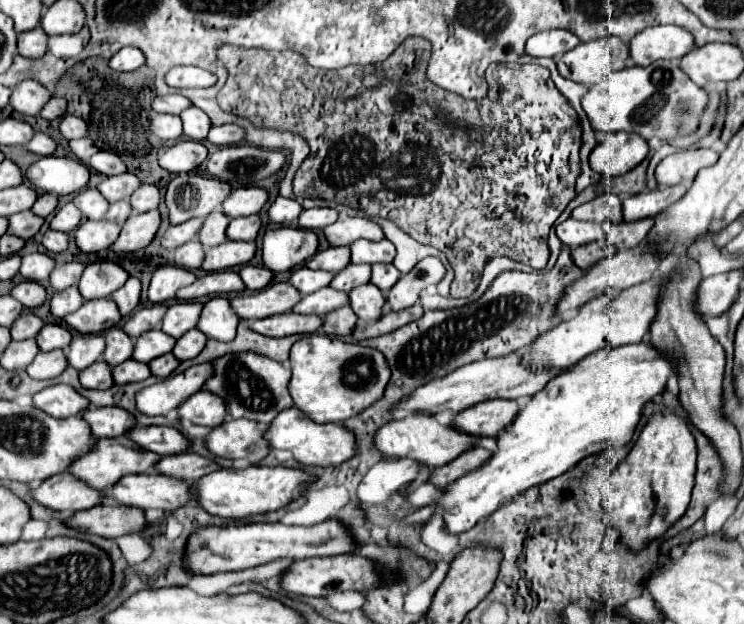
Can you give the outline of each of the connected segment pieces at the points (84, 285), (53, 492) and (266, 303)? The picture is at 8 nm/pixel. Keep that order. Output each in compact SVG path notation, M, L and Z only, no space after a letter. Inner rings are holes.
M93 262L85 266L77 286L85 300L95 300L111 296L111 292L123 286L127 278L129 274L115 262Z
M61 472L43 480L37 488L31 488L31 496L45 508L59 512L79 512L83 508L103 504L99 502L97 490L77 482L77 478L73 478L69 472Z
M277 282L257 292L241 292L229 298L231 308L243 320L251 318L267 318L273 314L289 312L295 302L299 302L301 294L289 282Z

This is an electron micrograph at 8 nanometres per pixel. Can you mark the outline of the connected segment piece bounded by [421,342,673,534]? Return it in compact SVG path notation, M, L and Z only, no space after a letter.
M645 342L603 348L589 354L551 378L545 388L517 412L513 422L497 436L497 450L491 458L447 484L441 498L431 504L431 516L421 520L421 524L429 524L441 510L445 528L451 534L461 534L471 530L481 518L491 516L505 500L513 500L513 496L531 486L561 476L585 456L627 444L639 422L643 404L665 388L671 374L671 362Z

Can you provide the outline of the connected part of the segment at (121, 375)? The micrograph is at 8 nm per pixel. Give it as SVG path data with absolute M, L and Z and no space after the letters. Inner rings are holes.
M127 360L127 362L121 362L121 364L113 366L111 374L113 374L115 384L129 384L129 382L141 382L141 380L149 378L151 376L151 370L143 362Z

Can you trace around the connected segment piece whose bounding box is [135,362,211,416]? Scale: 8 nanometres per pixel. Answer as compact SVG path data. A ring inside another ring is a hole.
M197 364L181 374L171 374L161 382L141 388L135 394L135 406L141 414L159 416L175 410L185 398L199 392L203 378L211 374L211 364Z

